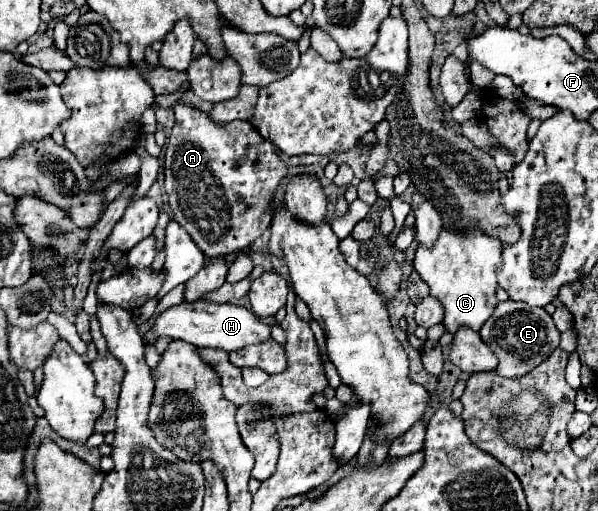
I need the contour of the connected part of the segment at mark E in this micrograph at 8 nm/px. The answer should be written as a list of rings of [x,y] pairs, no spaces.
[[[500,302],[492,318],[482,326],[480,330],[482,340],[494,350],[500,364],[494,372],[506,378],[518,378],[528,374],[532,368],[536,368],[540,362],[552,354],[552,350],[560,344],[560,332],[554,326],[554,320],[550,314],[546,314],[544,308],[534,308],[524,302]]]

